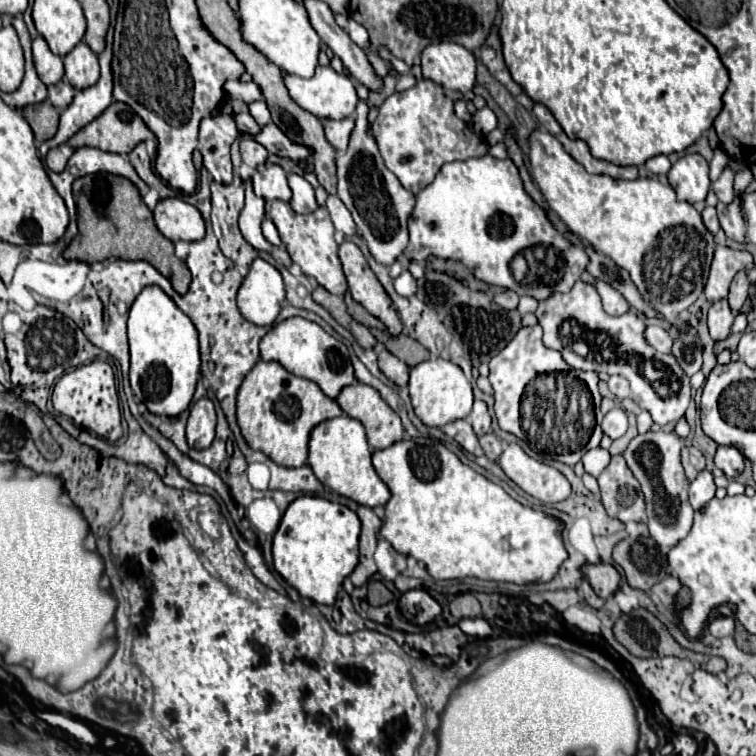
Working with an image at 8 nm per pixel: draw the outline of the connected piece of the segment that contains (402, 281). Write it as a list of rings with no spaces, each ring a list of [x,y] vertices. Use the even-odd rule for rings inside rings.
[[[405,270],[405,272],[395,280],[395,290],[397,290],[401,296],[413,296],[413,294],[415,294],[417,284],[415,284],[415,278],[409,274],[409,270]]]

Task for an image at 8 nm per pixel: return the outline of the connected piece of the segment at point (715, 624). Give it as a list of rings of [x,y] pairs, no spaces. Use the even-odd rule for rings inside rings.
[[[717,616],[707,624],[707,632],[715,638],[723,638],[723,636],[731,636],[735,628],[735,618],[733,616]]]

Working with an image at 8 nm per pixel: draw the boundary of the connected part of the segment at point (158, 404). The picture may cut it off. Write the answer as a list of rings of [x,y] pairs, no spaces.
[[[147,286],[129,310],[129,348],[131,348],[131,388],[139,402],[157,416],[179,416],[189,408],[199,372],[199,340],[193,322],[157,286]]]

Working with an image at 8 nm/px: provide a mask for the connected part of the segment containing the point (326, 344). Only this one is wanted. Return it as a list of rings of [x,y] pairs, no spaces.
[[[287,318],[275,324],[261,340],[261,358],[279,362],[287,372],[313,380],[333,400],[345,386],[357,382],[347,346],[329,336],[319,324],[305,318]]]

